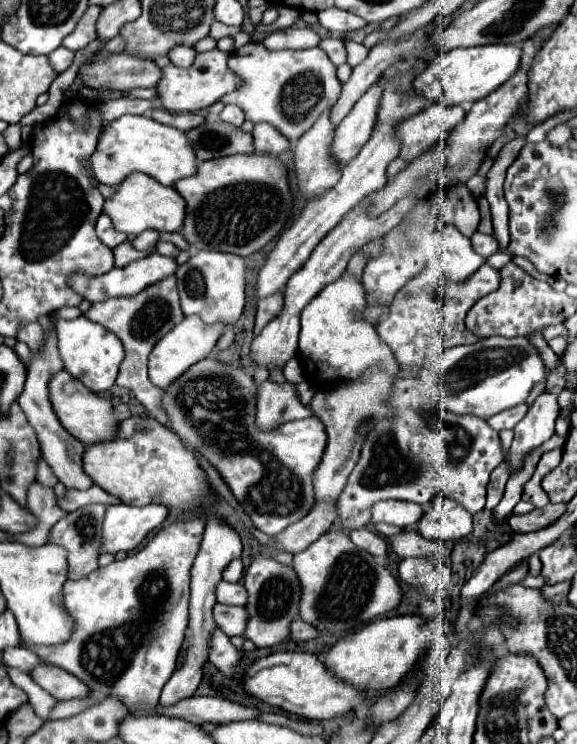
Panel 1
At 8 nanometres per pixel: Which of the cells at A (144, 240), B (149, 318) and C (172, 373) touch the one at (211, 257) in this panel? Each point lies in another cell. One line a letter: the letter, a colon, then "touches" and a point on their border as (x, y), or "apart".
A: apart
B: touches (179, 295)
C: touches (205, 321)

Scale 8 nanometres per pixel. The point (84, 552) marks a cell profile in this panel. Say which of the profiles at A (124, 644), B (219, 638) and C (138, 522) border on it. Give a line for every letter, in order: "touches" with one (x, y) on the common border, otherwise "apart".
A: touches (83, 576)
B: apart
C: touches (102, 529)

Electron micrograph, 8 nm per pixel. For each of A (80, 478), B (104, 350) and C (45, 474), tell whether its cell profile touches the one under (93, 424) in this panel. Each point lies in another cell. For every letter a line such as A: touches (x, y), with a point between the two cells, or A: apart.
A: touches (56, 414)
B: touches (82, 383)
C: apart

